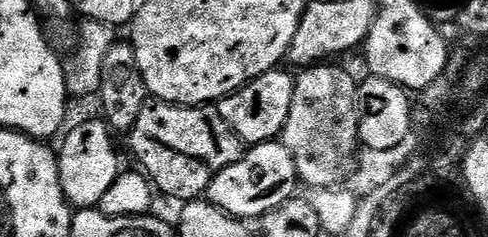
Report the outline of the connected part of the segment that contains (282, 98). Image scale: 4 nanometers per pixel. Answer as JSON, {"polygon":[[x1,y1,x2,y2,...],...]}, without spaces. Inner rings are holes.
{"polygon":[[278,67,248,81,242,89,229,93,216,102,219,115,235,131,235,135,246,146,262,145,265,141,276,141,280,138,283,127,287,123,287,114,291,112,291,99,295,95,295,77,291,72,284,73]]}

